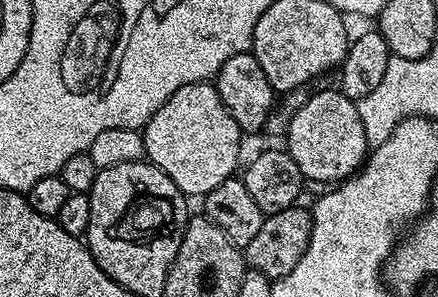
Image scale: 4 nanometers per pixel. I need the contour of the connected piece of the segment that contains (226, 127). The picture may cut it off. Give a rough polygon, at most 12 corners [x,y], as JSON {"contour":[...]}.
{"contour":[[212,83],[145,124],[148,163],[186,198],[236,173],[243,133]]}

